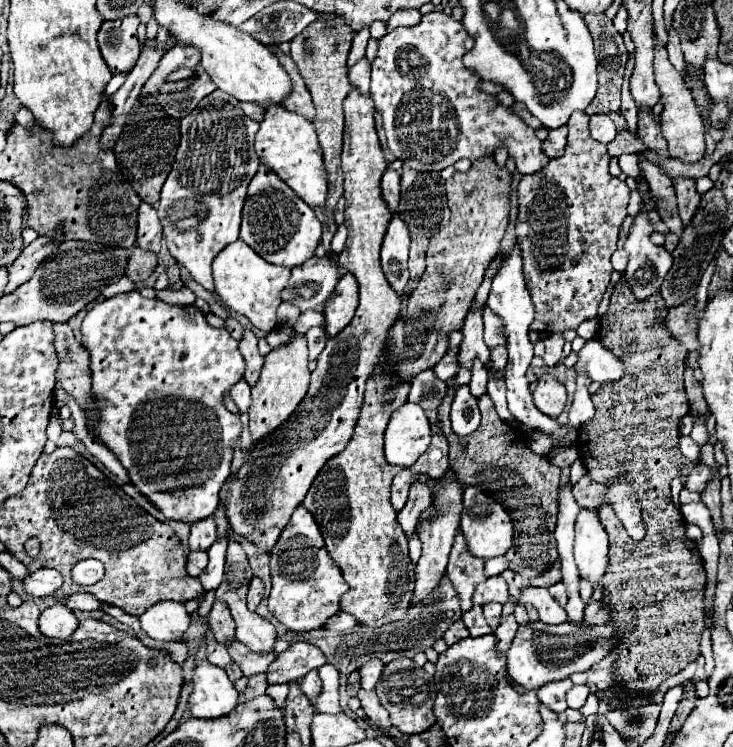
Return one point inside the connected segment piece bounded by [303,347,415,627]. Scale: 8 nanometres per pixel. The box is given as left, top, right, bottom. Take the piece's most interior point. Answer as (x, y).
(349, 499)

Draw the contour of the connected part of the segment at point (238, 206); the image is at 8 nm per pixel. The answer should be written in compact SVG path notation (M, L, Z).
M219 89L181 119L181 143L173 169L161 189L157 213L171 257L187 267L191 277L209 291L213 291L213 257L239 239L247 185L259 169L259 157L253 149L257 129L259 123L241 111L239 101Z

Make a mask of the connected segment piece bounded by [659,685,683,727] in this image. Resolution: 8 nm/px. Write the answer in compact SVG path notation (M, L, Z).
M677 685L677 687L673 687L673 689L669 689L665 693L663 707L661 707L661 715L659 715L659 719L663 719L663 727L669 727L671 717L673 717L675 709L677 709L679 699L681 699L681 693L683 693L683 685Z

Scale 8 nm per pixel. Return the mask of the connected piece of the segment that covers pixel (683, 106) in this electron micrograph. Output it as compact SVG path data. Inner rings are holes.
M655 33L655 59L653 59L653 73L655 73L655 83L661 91L661 101L663 101L663 111L659 115L659 129L661 135L667 139L669 143L669 155L673 159L681 159L685 163L695 163L703 157L705 153L705 123L695 107L695 101L689 93L689 89L685 87L679 71L671 65L667 49L659 43L657 33Z

